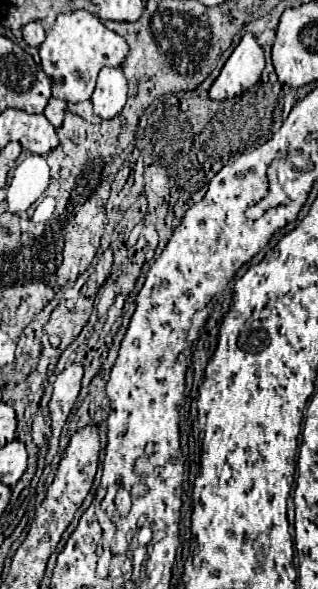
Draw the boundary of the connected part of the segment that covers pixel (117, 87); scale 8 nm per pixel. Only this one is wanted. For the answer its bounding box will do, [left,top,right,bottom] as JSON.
[91,66,127,118]

